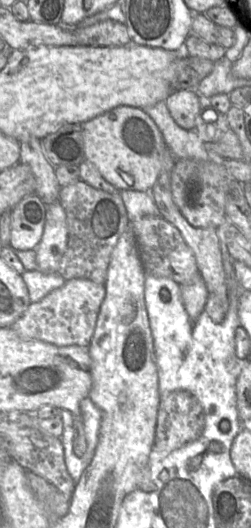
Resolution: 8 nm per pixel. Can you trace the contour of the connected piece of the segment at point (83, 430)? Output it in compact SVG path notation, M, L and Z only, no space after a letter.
M86 397L79 402L79 414L58 409L63 422L59 439L64 448L67 471L76 483L90 464L98 443L101 412Z

